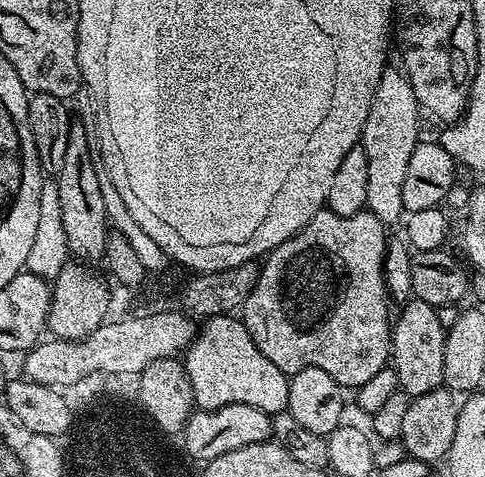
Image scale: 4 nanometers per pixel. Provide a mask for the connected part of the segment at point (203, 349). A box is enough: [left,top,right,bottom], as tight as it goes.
[182,315,289,414]

